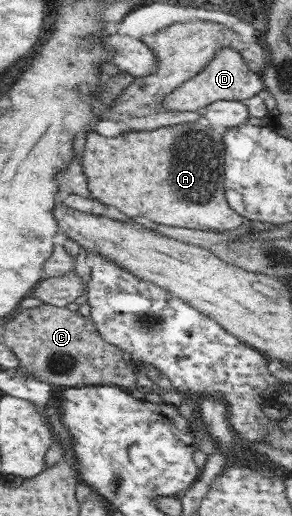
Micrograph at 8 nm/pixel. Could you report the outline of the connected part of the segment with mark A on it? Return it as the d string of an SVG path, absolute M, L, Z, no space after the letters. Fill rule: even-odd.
M182 123L149 131L123 132L117 137L101 137L94 131L86 134L81 159L83 173L87 176L90 197L117 207L128 218L147 217L153 223L171 227L187 227L201 231L231 231L245 221L231 209L224 196L224 143L222 134L205 123Z

